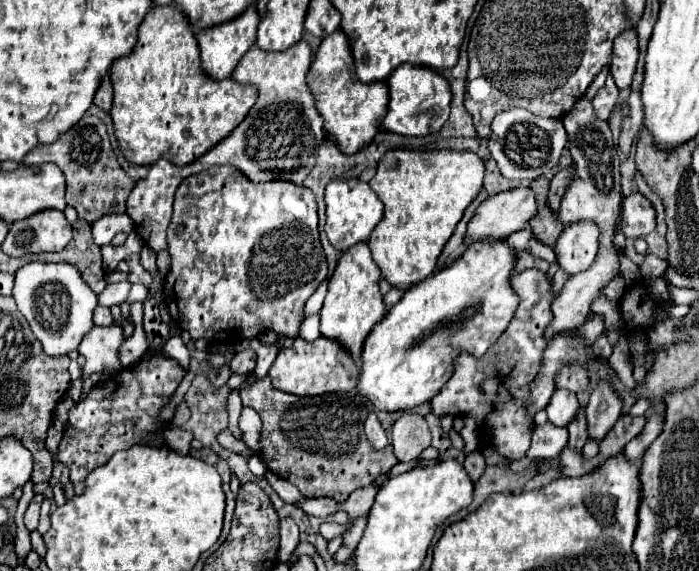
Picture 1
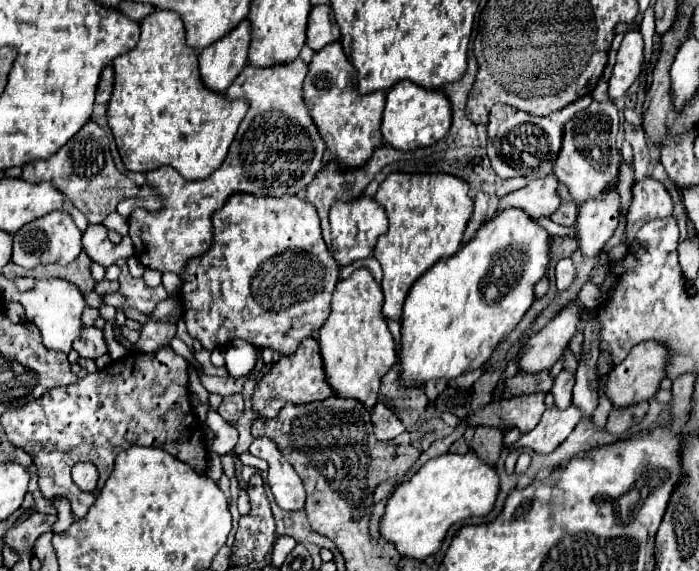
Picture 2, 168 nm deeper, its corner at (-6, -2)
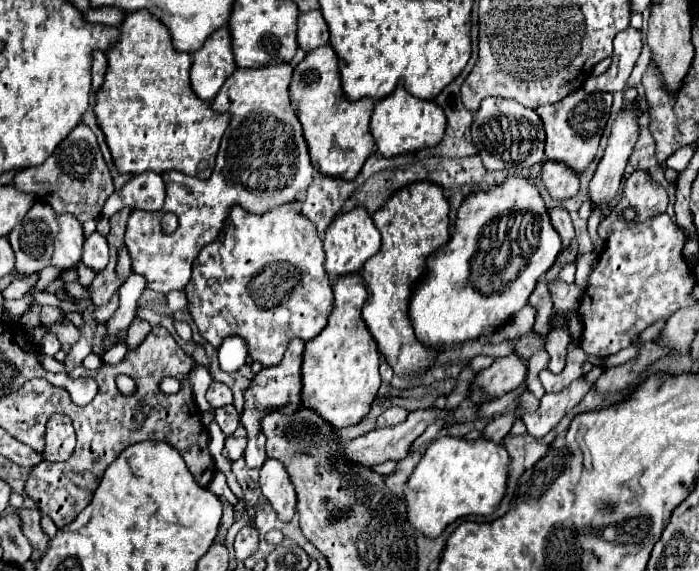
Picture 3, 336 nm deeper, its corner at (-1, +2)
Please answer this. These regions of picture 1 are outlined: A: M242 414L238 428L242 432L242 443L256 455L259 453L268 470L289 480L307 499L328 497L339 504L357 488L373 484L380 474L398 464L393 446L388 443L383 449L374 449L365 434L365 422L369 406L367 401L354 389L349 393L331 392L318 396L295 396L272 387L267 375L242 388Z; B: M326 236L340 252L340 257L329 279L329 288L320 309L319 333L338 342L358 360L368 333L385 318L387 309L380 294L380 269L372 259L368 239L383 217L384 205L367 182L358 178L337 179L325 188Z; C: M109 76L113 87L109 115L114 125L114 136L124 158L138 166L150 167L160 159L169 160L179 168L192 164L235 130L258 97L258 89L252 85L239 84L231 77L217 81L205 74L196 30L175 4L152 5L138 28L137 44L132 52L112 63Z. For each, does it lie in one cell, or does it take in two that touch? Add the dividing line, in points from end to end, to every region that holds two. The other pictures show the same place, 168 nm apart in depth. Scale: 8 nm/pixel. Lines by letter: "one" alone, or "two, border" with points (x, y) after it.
A: two, border (244, 407), (251, 407), (261, 420), (259, 453)
B: two, border (366, 243), (359, 241), (340, 253)
C: one

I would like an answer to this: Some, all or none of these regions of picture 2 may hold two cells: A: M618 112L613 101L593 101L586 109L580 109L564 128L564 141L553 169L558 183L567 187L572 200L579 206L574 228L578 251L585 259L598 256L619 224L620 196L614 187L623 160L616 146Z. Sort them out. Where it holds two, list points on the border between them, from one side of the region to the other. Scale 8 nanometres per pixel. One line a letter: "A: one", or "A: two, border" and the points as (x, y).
A: two, border (613, 185), (601, 198), (597, 200), (590, 199), (579, 207)

